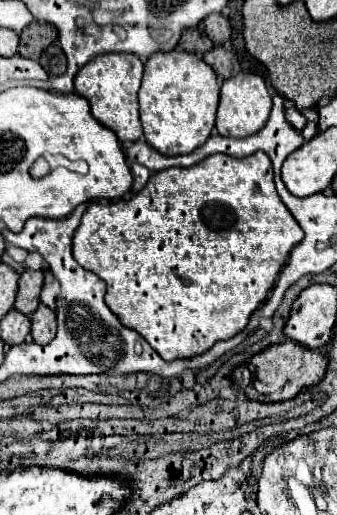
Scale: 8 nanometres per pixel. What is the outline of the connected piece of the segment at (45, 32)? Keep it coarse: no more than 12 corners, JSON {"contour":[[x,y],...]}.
{"contour":[[32,22],[20,34],[24,58],[38,60],[58,38],[56,26]]}

